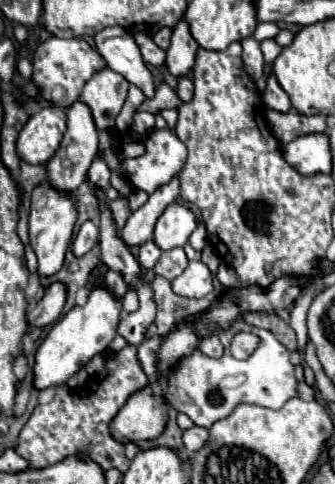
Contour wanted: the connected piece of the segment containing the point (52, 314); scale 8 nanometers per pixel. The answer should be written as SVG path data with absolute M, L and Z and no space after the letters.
M56 282L52 284L44 298L36 304L36 308L28 314L28 324L30 326L38 326L38 328L44 328L52 322L58 320L58 316L62 314L62 308L64 308L64 302L66 302L66 286Z

